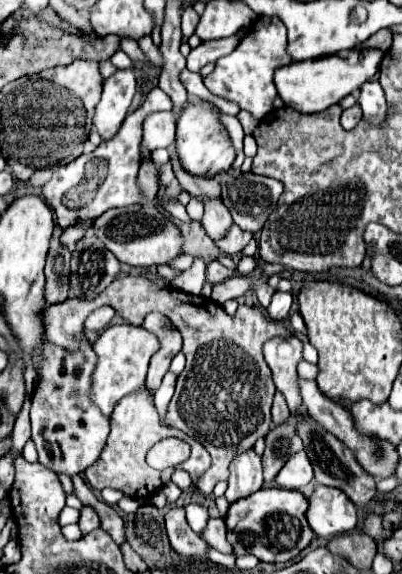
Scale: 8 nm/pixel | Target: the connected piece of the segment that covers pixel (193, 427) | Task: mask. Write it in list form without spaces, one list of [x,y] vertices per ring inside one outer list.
[[[123,277],[115,279],[93,301],[67,299],[51,305],[51,309],[45,311],[45,333],[49,335],[49,341],[65,347],[69,353],[75,353],[79,349],[79,335],[87,315],[101,305],[115,307],[115,311],[133,325],[141,325],[146,314],[163,313],[179,329],[183,337],[181,353],[187,357],[187,365],[177,377],[175,395],[169,403],[167,425],[185,431],[209,451],[213,463],[195,483],[195,487],[209,497],[215,483],[229,477],[233,457],[249,451],[255,441],[265,437],[271,429],[271,401],[275,385],[263,359],[263,345],[275,337],[289,339],[293,329],[285,321],[269,319],[261,309],[245,303],[239,305],[237,313],[231,317],[213,299],[189,295],[171,287],[153,289],[145,277]]]

